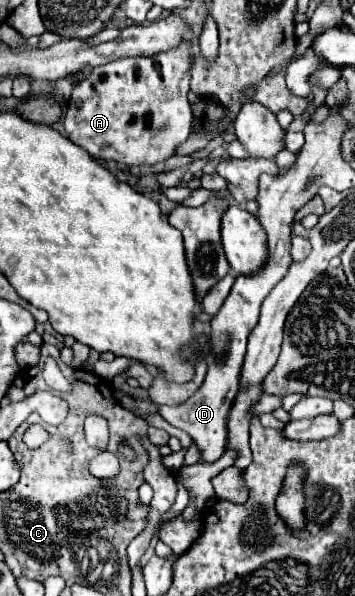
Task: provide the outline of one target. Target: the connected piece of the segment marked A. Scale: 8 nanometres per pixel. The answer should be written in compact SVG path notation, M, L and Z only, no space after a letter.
M184 41L178 47L152 57L122 57L94 67L90 79L84 79L72 91L64 121L68 139L84 147L94 159L122 165L158 165L174 157L176 147L182 145L192 131L192 109L188 103L192 73L190 45L192 43Z

